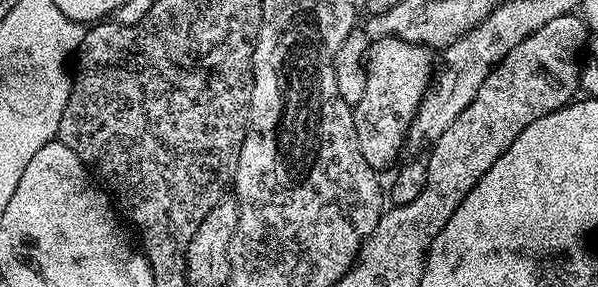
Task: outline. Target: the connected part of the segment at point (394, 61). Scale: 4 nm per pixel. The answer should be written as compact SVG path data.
M385 37L384 39L376 39L370 44L367 53L367 80L365 81L365 93L361 97L361 101L353 109L355 112L355 128L357 129L357 145L361 145L361 157L365 157L365 161L369 161L369 165L376 169L387 167L399 155L399 150L404 150L407 142L407 130L413 121L413 117L417 113L420 101L423 96L427 94L429 88L433 83L433 75L431 79L431 55L433 55L432 48L423 47L420 43L406 43L403 39L397 37Z

